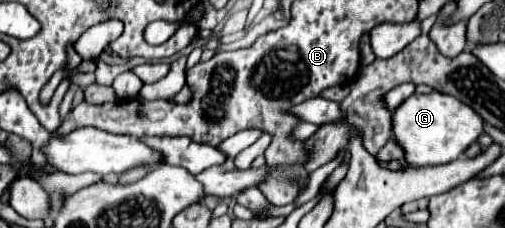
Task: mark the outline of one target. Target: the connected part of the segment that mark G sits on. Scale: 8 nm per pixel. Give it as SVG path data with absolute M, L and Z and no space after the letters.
M438 91L430 95L414 93L404 103L400 103L396 111L392 111L392 135L396 143L400 143L408 165L414 167L442 165L462 157L464 151L482 135L482 131L484 121L480 115L476 115L476 111L460 103L456 97Z

